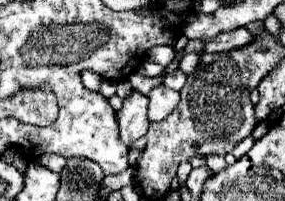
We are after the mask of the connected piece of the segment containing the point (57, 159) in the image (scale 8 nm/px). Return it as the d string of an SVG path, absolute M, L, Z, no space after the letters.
M52 153L42 155L38 161L40 161L44 167L48 167L50 171L56 171L56 173L66 165L66 159L64 159L62 155L52 155Z

